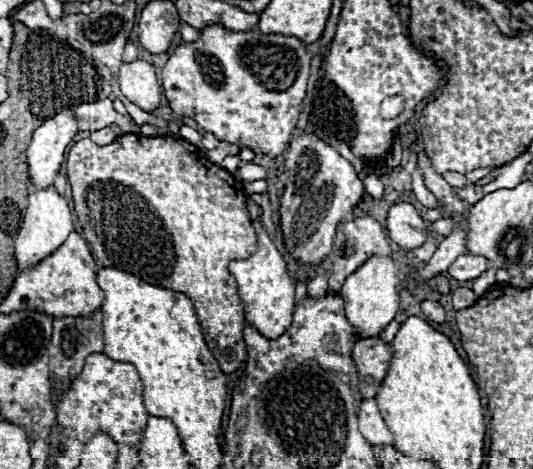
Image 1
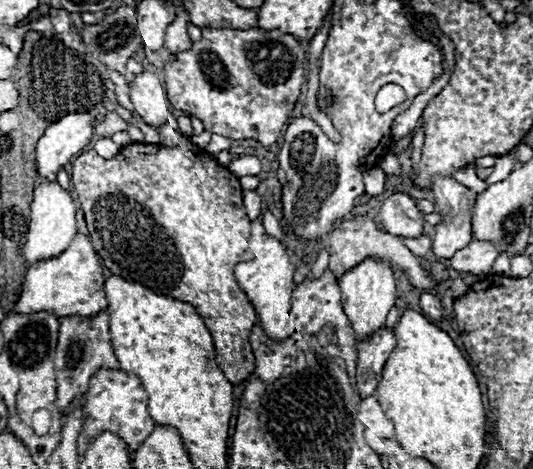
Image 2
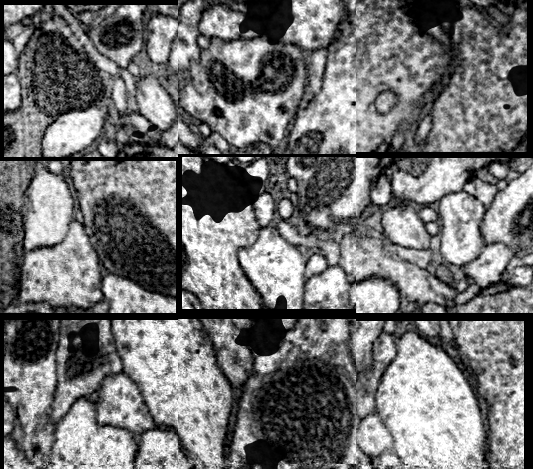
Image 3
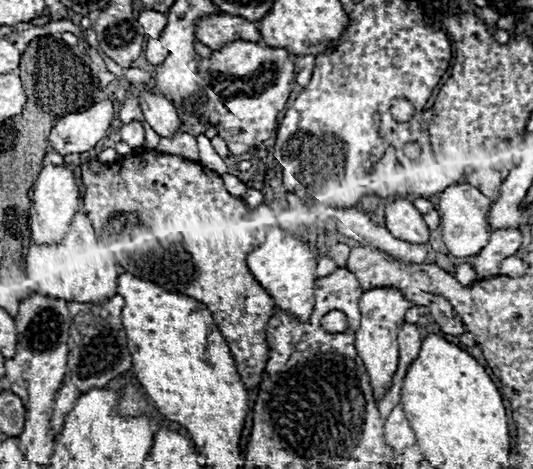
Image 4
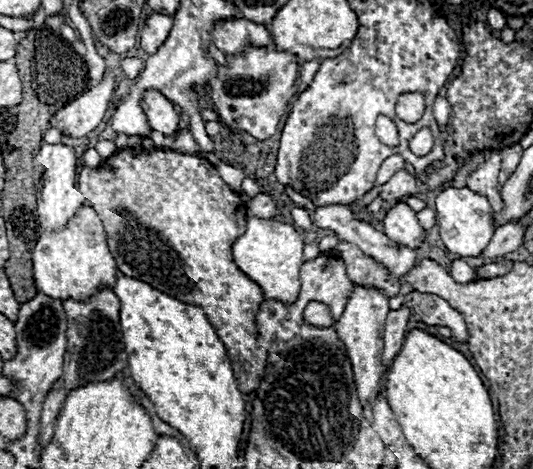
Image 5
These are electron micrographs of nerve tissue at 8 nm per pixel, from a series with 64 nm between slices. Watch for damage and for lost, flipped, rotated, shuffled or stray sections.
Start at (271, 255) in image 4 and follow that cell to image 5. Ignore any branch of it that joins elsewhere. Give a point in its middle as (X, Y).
(271, 252)

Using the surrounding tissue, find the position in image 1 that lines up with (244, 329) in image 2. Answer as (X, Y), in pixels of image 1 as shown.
(240, 321)

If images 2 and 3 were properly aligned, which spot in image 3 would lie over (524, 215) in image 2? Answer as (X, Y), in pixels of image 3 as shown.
(528, 225)

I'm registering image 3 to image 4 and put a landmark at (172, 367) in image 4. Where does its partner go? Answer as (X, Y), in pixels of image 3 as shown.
(165, 371)

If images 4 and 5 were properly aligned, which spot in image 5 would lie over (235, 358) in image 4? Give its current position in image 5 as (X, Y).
(230, 360)

